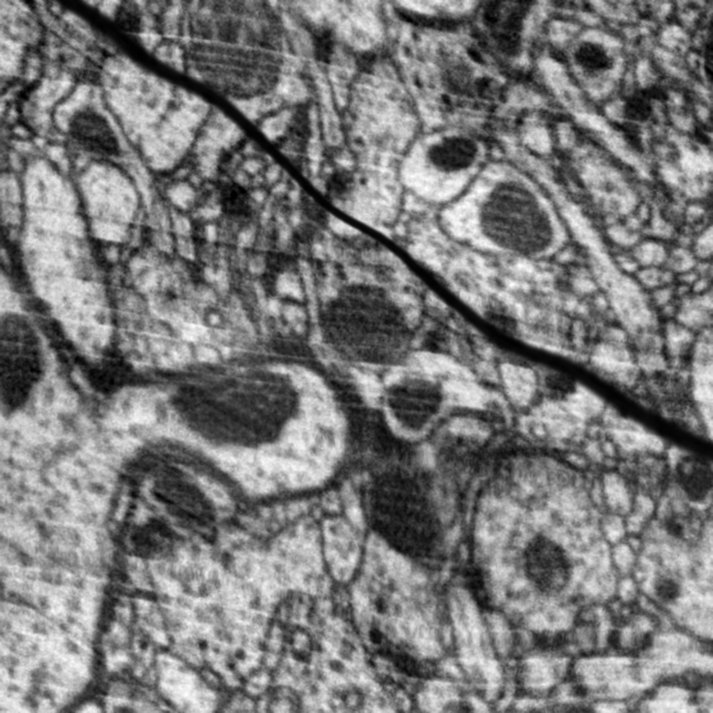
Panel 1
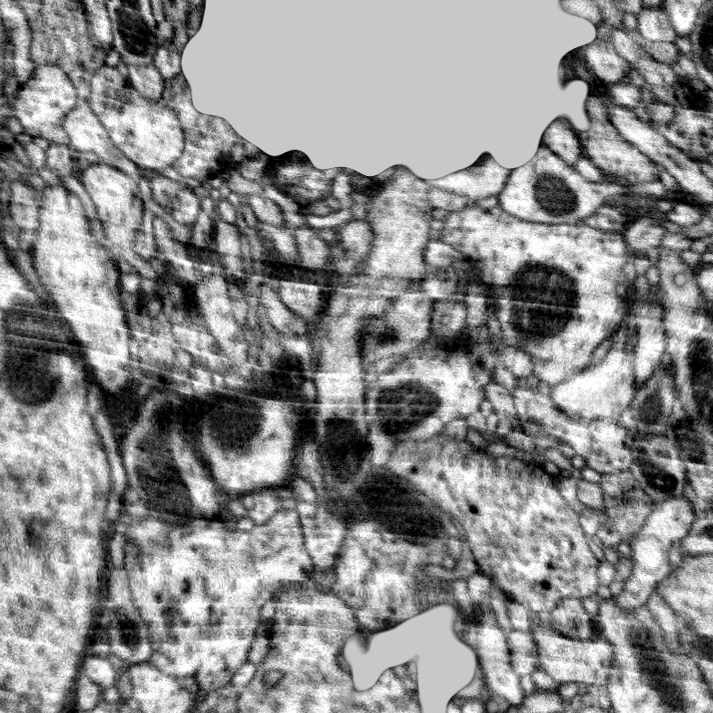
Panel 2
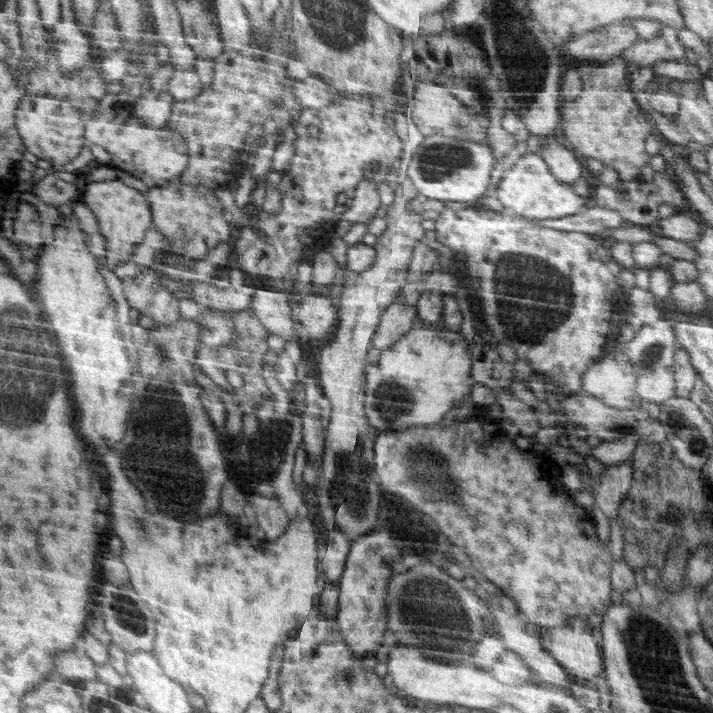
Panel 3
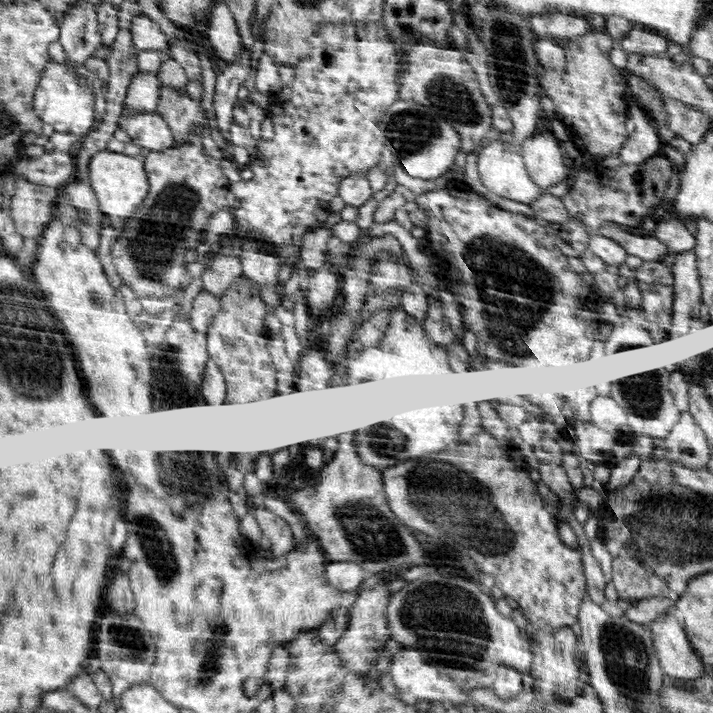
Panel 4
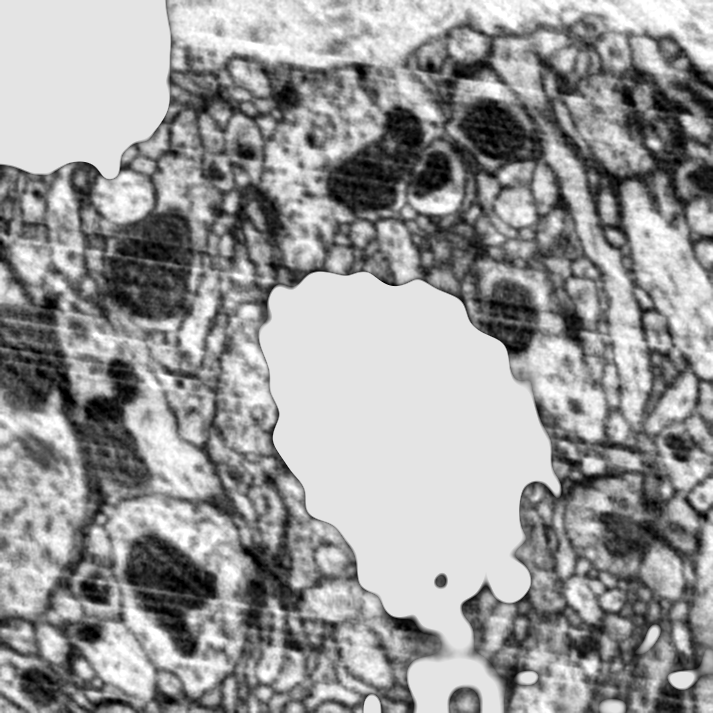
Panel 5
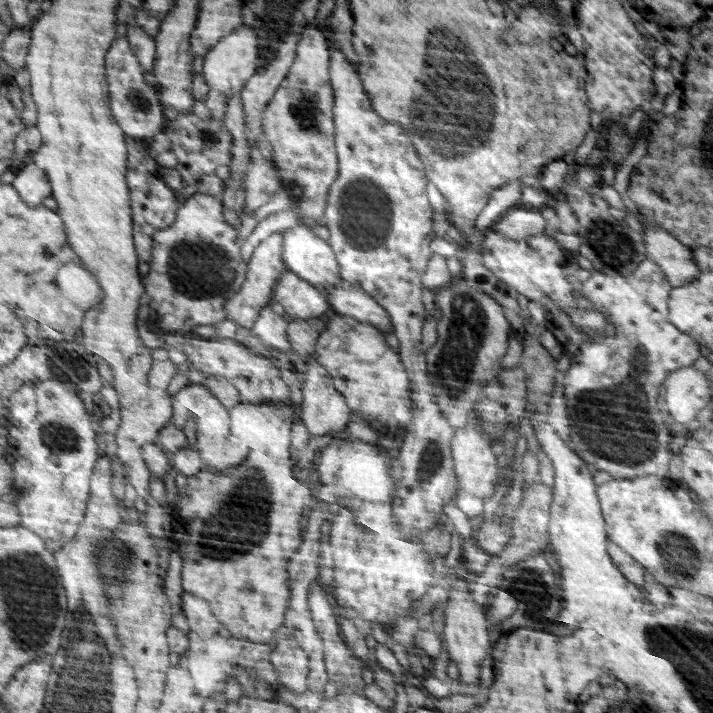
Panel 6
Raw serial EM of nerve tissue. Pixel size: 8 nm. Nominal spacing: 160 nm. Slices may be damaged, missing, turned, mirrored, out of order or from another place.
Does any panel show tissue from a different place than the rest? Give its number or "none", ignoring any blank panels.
6

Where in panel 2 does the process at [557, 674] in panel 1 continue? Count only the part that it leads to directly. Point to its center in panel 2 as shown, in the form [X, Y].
[525, 654]

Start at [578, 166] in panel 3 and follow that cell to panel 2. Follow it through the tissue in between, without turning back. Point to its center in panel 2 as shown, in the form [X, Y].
[560, 138]

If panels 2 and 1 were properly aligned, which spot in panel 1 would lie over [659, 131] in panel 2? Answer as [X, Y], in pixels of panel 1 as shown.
[654, 155]

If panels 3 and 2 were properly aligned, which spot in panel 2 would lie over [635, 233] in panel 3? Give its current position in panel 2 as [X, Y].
[648, 227]

